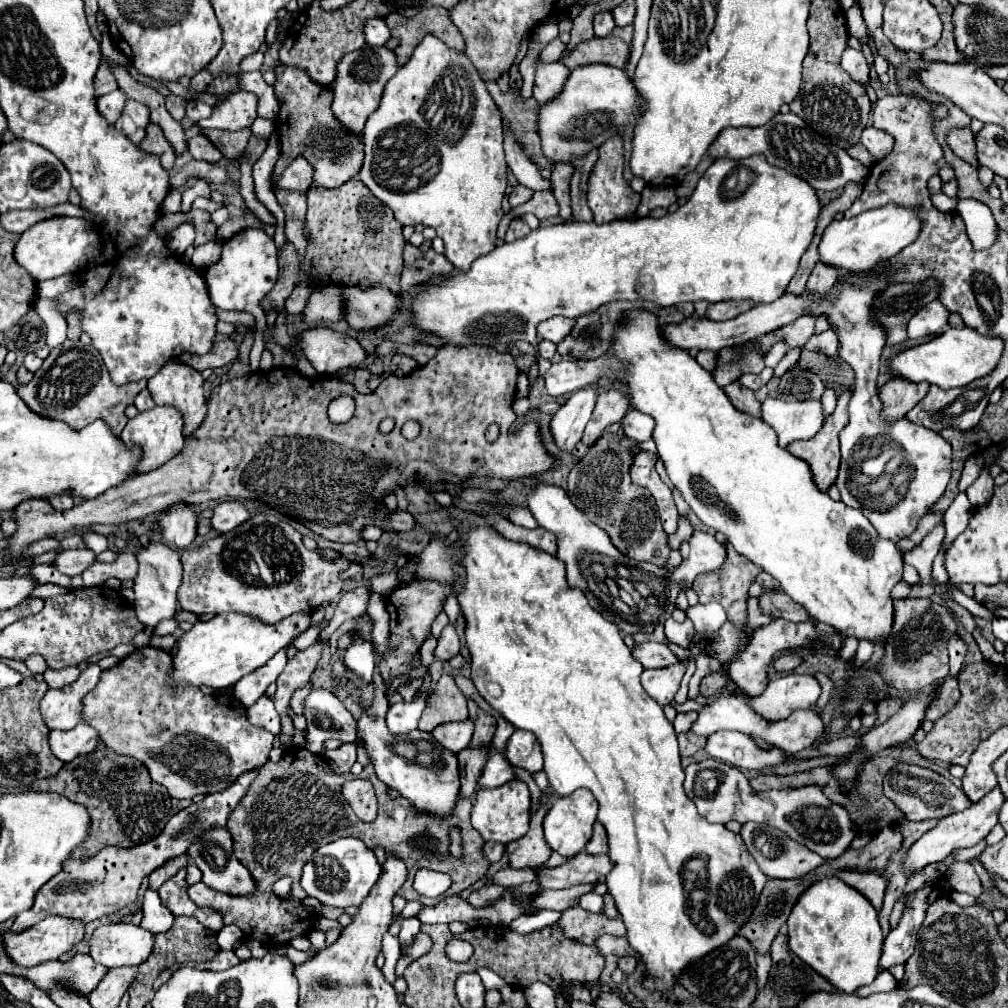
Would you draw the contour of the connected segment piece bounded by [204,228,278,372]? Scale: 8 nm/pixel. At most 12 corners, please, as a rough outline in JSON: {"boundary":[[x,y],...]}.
{"boundary":[[264,230],[226,240],[204,270],[216,308],[256,318],[251,372],[260,369],[266,316],[260,300],[278,278]]}

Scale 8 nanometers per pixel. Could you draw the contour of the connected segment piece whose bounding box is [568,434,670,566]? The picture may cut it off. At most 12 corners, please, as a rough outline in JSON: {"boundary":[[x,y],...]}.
{"boundary":[[606,434],[568,496],[628,558],[664,566],[652,494],[630,482],[634,440]]}

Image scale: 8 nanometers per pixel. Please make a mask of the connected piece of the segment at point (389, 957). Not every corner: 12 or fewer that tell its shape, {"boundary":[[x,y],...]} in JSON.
{"boundary":[[388,932],[382,938],[386,964],[382,974],[394,982],[394,966],[400,958],[400,942]]}

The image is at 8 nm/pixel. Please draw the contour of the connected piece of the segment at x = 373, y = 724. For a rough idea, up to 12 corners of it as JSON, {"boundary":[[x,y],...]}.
{"boundary":[[386,686],[358,718],[376,776],[418,812],[448,816],[456,754],[430,732],[390,734]]}

